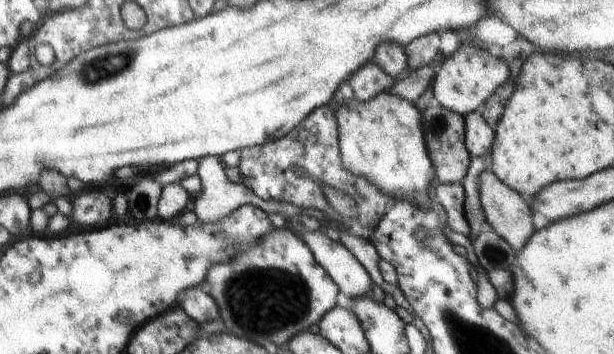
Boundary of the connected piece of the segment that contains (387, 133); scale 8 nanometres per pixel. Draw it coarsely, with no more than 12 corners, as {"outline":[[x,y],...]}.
{"outline":[[383,92],[335,113],[343,167],[427,209],[422,113]]}

